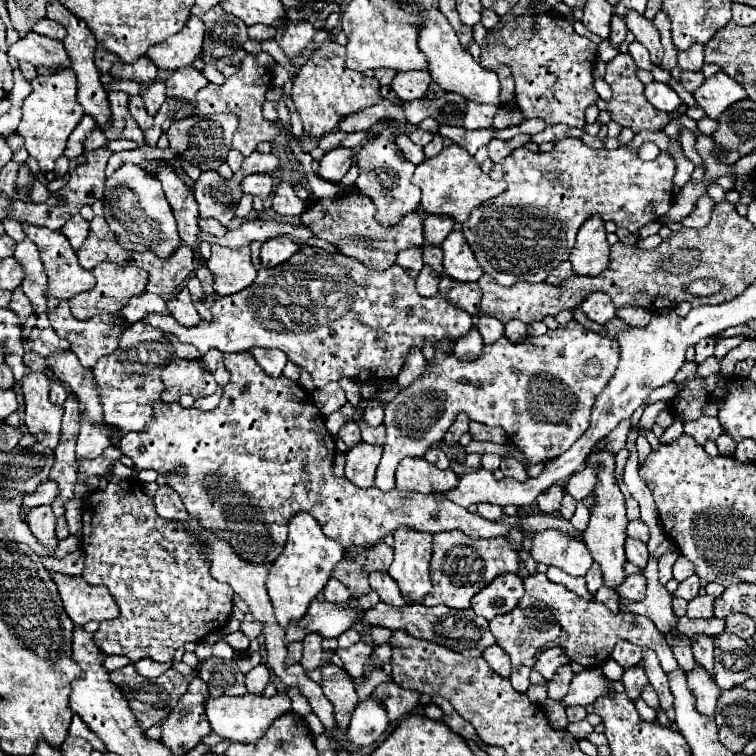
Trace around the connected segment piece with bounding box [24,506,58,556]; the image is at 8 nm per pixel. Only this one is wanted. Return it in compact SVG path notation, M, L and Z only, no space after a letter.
M38 506L24 514L24 522L32 530L32 534L38 538L38 542L44 544L46 556L54 556L54 550L58 546L58 538L54 532L54 514L52 506Z

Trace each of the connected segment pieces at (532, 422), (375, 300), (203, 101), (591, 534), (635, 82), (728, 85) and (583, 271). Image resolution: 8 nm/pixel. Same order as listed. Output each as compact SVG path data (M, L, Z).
M576 320L558 326L556 330L548 330L544 336L526 338L522 342L510 342L500 338L498 342L484 346L480 358L474 362L464 362L454 356L454 350L446 354L446 346L438 346L434 354L434 364L426 364L424 374L414 380L410 386L402 388L398 396L386 404L386 442L384 454L376 470L374 486L380 490L394 488L394 472L402 458L406 456L424 456L428 448L436 446L446 430L452 426L454 418L460 412L466 412L470 420L488 424L488 426L502 426L510 442L522 452L524 462L540 464L558 458L564 454L588 428L590 424L590 410L594 398L604 390L606 382L612 378L614 368L618 366L618 342L614 338L604 338L592 330L586 330Z
M302 246L290 260L276 268L260 268L252 286L232 296L218 296L212 306L212 322L200 322L194 328L180 326L172 316L150 314L144 322L172 332L180 342L196 346L202 354L216 348L220 352L248 352L252 348L278 348L290 362L312 374L314 388L324 388L332 380L352 378L360 382L396 378L412 346L424 342L454 344L472 328L472 316L456 308L446 296L424 298L414 288L414 278L392 264L388 270L372 270L344 254L330 254L316 246Z
M246 54L244 60L240 62L240 70L236 74L232 74L230 78L224 80L224 84L216 86L216 84L208 84L206 88L198 90L196 94L196 108L194 114L206 112L206 114L220 114L220 112L228 112L238 116L238 130L234 132L234 140L232 140L232 148L256 148L258 142L272 142L278 134L280 128L274 122L268 122L262 116L262 104L264 104L264 96L270 90L270 82L266 78L266 68L258 66L256 58L252 54Z
M594 450L590 458L586 458L586 466L598 474L598 486L594 488L594 506L590 512L590 524L584 530L584 544L588 546L594 562L600 564L604 586L608 588L618 588L622 578L626 578L624 572L624 540L626 540L626 510L624 510L624 496L616 484L616 474L614 474L614 454L610 450Z
M618 54L616 58L612 58L606 64L604 80L612 88L612 98L608 100L608 108L606 110L610 112L610 116L612 116L612 120L616 124L630 128L634 134L642 132L642 130L652 130L652 132L664 130L666 124L670 122L670 116L660 112L660 110L656 110L654 106L650 106L650 102L644 96L644 84L638 80L636 70L638 70L638 66L634 64L634 60L628 54Z
M720 70L704 80L704 84L694 92L694 98L698 106L704 108L706 116L718 120L726 106L746 98L746 92L736 80L732 80L726 72Z
M592 214L578 230L570 262L578 276L598 276L608 268L610 244L606 242L606 230L600 216Z

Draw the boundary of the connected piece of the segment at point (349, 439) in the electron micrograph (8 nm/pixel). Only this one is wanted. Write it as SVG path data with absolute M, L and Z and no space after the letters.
M344 422L344 426L342 426L340 432L338 432L338 438L340 438L348 448L352 448L354 444L358 444L358 442L360 442L358 424L356 424L356 422Z

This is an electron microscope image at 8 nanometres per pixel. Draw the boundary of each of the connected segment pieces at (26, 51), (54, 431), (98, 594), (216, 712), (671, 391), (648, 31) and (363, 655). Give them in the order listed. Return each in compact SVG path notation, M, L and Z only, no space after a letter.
M30 32L26 38L18 40L8 48L8 56L16 60L32 62L34 66L48 66L52 70L62 70L70 66L70 58L64 50L62 40L46 38L36 32Z
M28 372L22 382L22 394L26 402L24 424L28 432L46 448L54 450L60 440L60 422L62 422L62 406L56 406L48 400L50 380L42 372Z
M52 574L52 578L58 586L64 610L74 624L118 618L118 604L106 586L92 586L82 576Z
M246 694L246 696L220 696L208 698L206 702L206 716L212 724L212 730L230 742L256 742L266 734L270 724L292 710L292 702L288 694L274 694L270 698L262 694Z
M668 382L666 386L660 386L658 390L654 390L646 402L648 402L648 404L652 404L652 402L656 402L656 400L664 400L664 402L668 402L668 400L672 400L672 398L676 396L678 388L682 388L682 386L678 386L676 382Z
M630 10L630 14L626 14L624 20L626 20L626 28L634 34L634 38L648 48L652 64L660 66L662 44L660 44L660 34L658 34L656 26L650 20L646 20L642 14L632 12L632 10Z
M358 642L350 648L338 648L336 654L342 658L344 662L344 670L352 676L352 678L358 678L362 676L364 672L364 664L366 664L366 658L370 658L372 654L372 644L366 644L366 642Z

